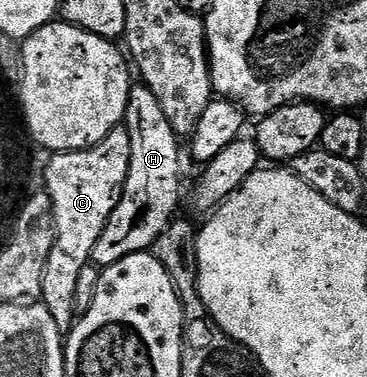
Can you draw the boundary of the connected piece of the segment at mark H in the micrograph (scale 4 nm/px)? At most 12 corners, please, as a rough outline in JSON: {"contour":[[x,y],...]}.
{"contour":[[133,85],[124,189],[94,244],[103,268],[147,251],[180,202],[180,146]]}

